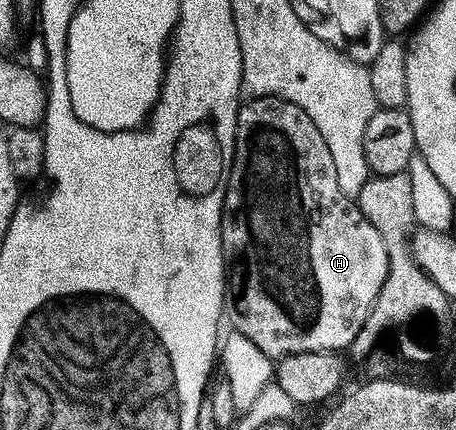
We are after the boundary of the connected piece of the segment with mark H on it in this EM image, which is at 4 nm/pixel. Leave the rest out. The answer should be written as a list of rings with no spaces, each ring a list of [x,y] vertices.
[[[274,97],[248,99],[241,102],[236,122],[236,155],[232,158],[228,192],[224,198],[224,213],[226,222],[222,230],[226,252],[226,295],[230,300],[230,315],[232,311],[234,331],[254,341],[254,345],[258,345],[259,349],[262,349],[263,353],[273,361],[279,361],[294,353],[314,353],[315,351],[340,353],[351,348],[366,317],[370,317],[374,301],[388,276],[388,254],[378,229],[374,229],[374,225],[366,221],[359,206],[348,199],[346,193],[342,193],[342,188],[338,186],[338,169],[334,169],[334,157],[330,157],[330,145],[326,145],[326,137],[318,133],[318,125],[314,125],[314,121],[310,121],[308,114],[298,109],[298,105]]]

